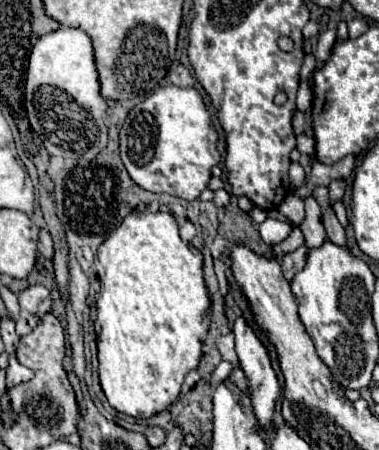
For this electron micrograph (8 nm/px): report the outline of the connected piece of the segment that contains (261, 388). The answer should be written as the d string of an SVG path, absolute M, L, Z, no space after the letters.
M238 317L234 323L234 337L236 337L236 353L240 359L240 367L248 379L248 387L250 387L250 399L254 405L254 415L258 417L258 425L262 429L270 427L272 421L272 413L274 413L274 403L280 397L280 383L276 377L276 371L272 369L272 361L270 361L270 353L266 349L266 345L258 339L258 335L254 333L254 329L246 323L244 317Z

